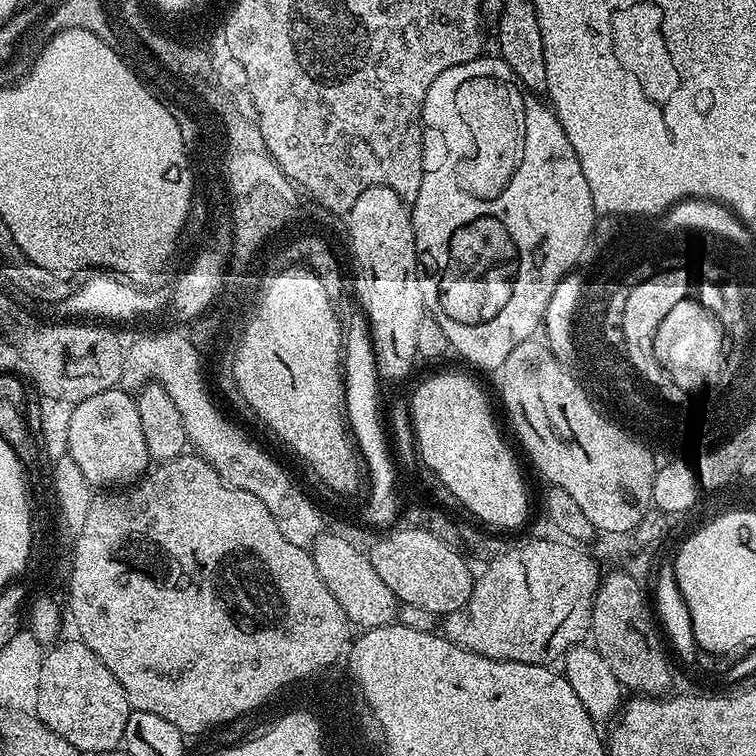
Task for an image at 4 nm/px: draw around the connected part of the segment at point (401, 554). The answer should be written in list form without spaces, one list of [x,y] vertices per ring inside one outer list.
[[[400,526],[397,532],[373,542],[370,559],[378,578],[390,586],[400,604],[423,606],[444,618],[466,606],[474,581],[474,572],[456,551],[453,545],[434,538],[434,534],[426,534],[426,530]]]

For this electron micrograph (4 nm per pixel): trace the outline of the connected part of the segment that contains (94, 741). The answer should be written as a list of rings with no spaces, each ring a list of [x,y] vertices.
[[[78,638],[71,639],[61,639],[43,653],[35,715],[82,754],[112,752],[124,742],[130,711],[126,690],[122,690],[122,682],[106,670],[102,658],[94,654],[90,646]]]

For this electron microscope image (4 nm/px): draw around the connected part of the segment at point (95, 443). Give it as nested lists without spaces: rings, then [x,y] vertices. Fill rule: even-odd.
[[[117,386],[94,394],[74,407],[70,414],[67,451],[93,486],[100,482],[119,482],[120,476],[124,480],[136,476],[144,468],[146,434],[142,434],[142,418],[138,418],[135,399]]]

